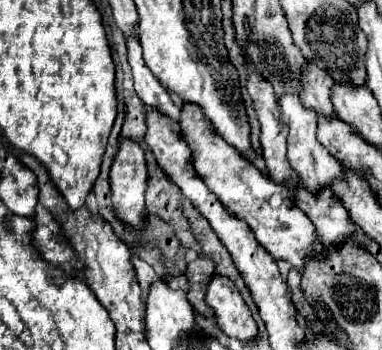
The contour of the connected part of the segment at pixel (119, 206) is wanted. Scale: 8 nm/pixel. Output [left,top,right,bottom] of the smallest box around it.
[111,140,147,230]

